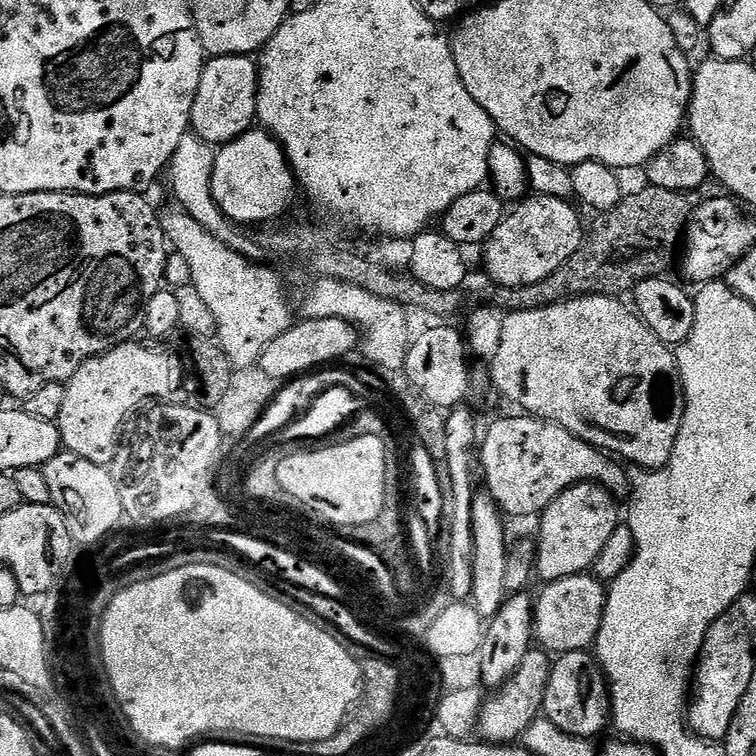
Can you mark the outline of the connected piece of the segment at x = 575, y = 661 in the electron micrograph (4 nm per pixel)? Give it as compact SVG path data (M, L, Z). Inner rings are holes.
M587 651L557 655L544 684L543 719L550 721L567 736L594 738L610 724L610 697L600 667Z

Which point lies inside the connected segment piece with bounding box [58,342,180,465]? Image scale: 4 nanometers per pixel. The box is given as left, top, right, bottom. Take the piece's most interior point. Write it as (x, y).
(103, 392)

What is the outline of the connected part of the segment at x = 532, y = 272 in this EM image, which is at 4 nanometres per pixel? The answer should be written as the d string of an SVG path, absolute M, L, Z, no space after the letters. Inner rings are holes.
M529 195L515 205L516 208L503 221L497 223L496 229L488 235L483 245L484 268L488 271L487 279L503 288L521 288L534 286L542 278L550 278L578 246L582 246L586 235L586 224L571 208L567 199Z

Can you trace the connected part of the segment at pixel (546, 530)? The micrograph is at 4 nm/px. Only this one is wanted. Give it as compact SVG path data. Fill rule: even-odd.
M575 484L566 490L562 490L556 498L546 506L546 510L540 513L540 540L535 541L536 545L536 570L535 575L541 576L541 581L547 582L570 578L571 576L585 573L593 567L597 557L606 546L610 536L614 534L622 524L622 512L616 509L613 495L600 484Z

